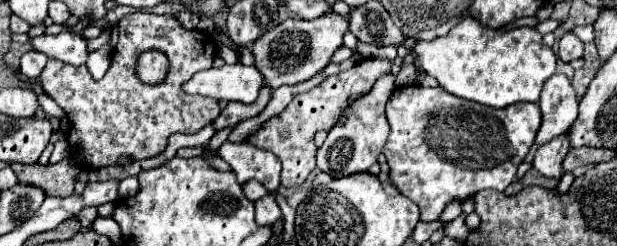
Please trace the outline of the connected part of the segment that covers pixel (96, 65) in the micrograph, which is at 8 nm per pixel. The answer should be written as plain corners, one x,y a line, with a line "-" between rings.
108,41
108,43
106,43
106,45
102,45
98,51
94,51
94,53
90,53
90,55
88,55
86,67
88,67
90,75
94,77
94,81
100,81
100,79
104,77
104,73
108,71
112,53
114,53
114,47
112,47
112,43

